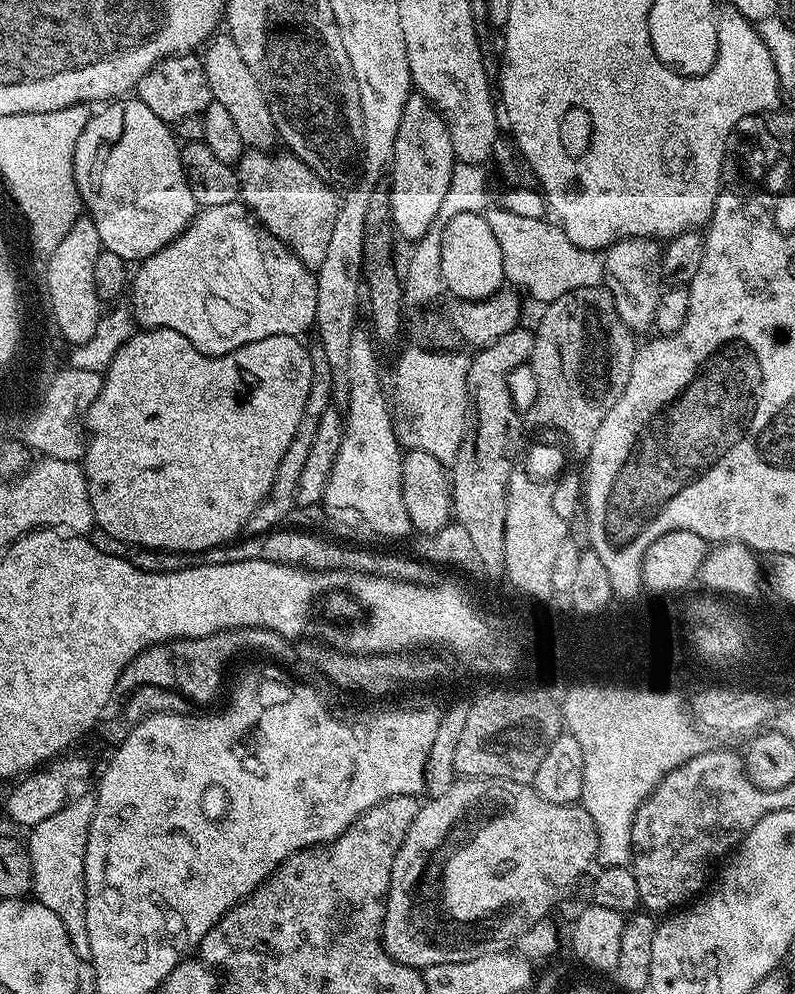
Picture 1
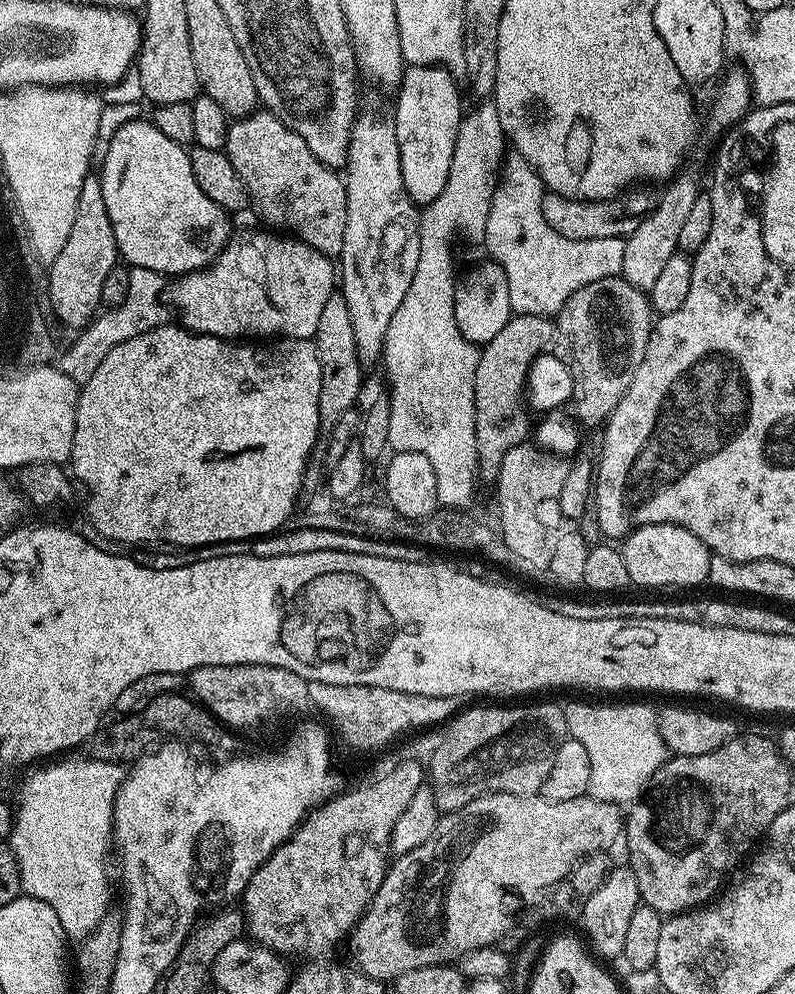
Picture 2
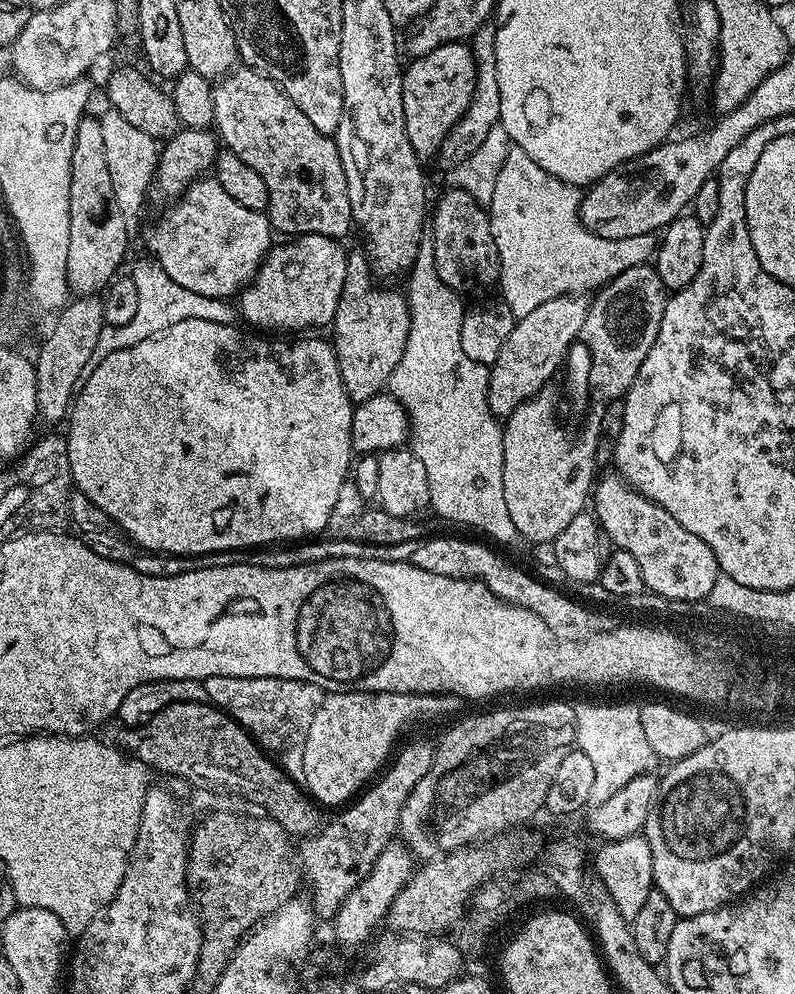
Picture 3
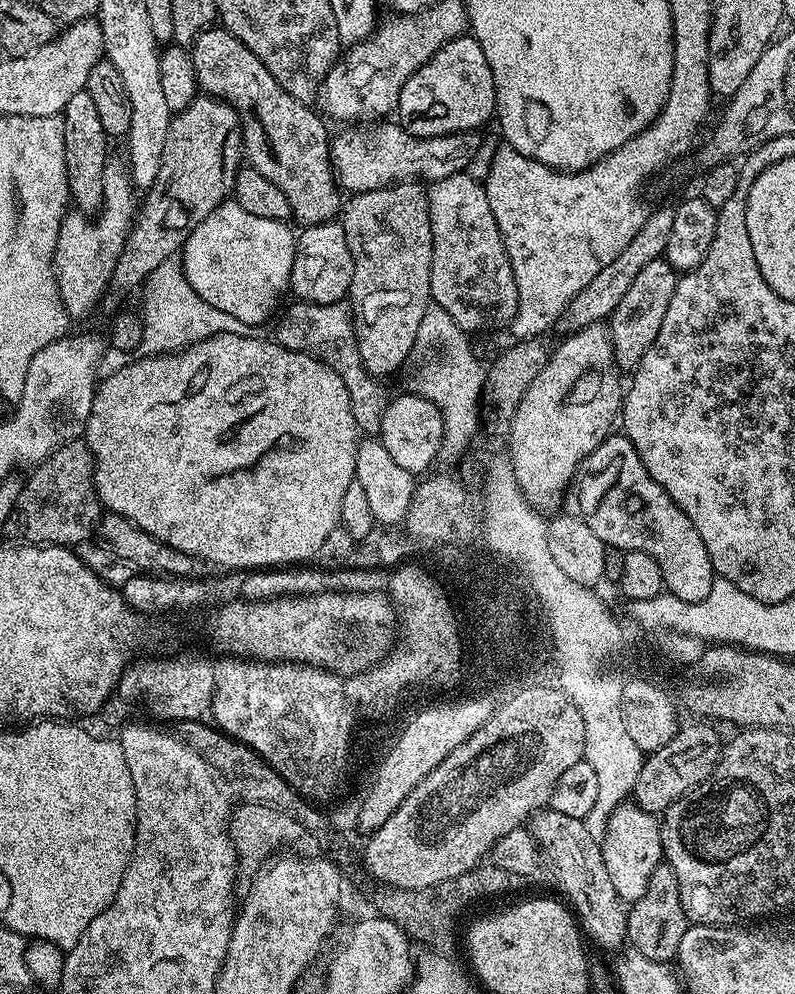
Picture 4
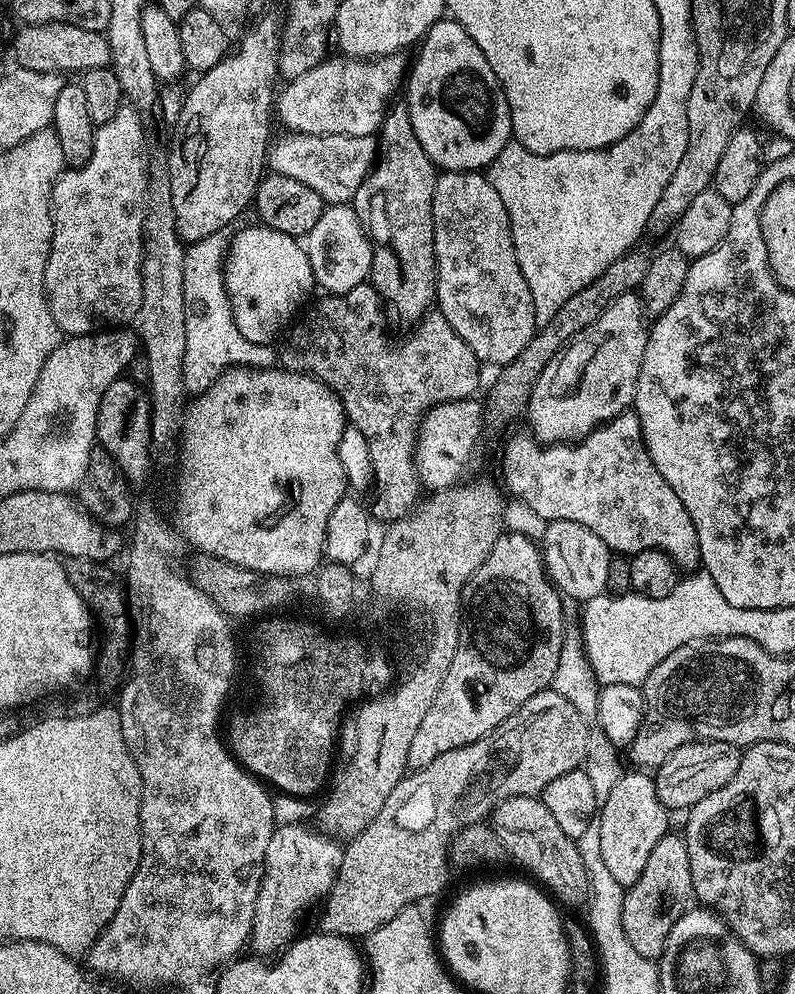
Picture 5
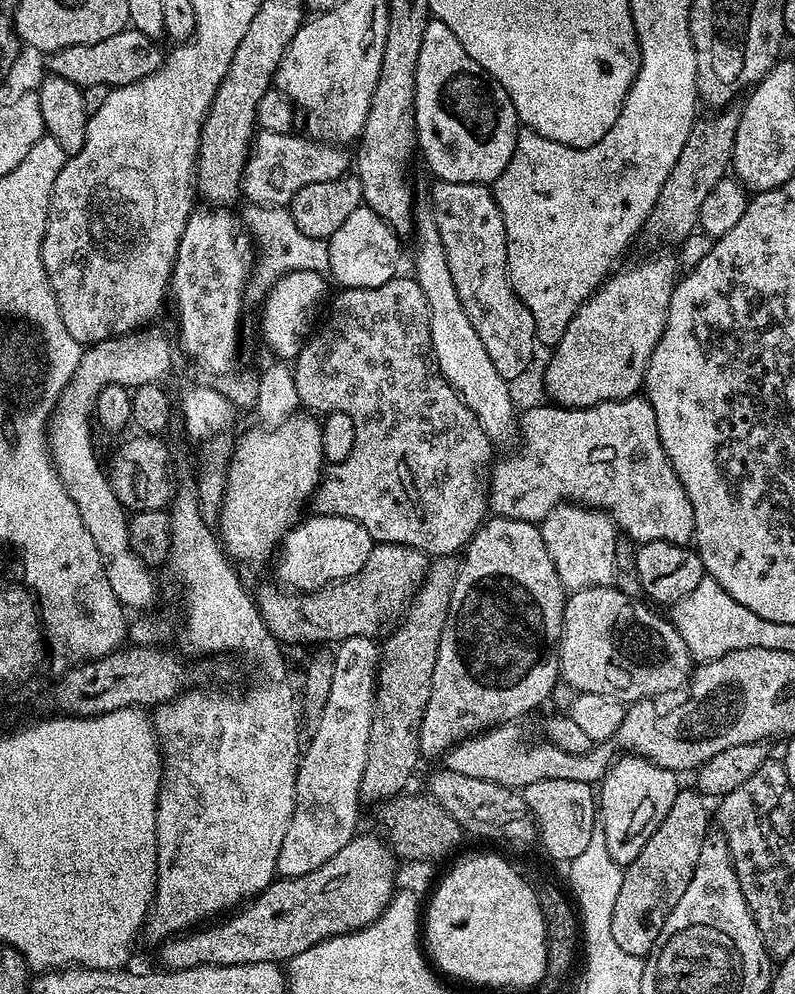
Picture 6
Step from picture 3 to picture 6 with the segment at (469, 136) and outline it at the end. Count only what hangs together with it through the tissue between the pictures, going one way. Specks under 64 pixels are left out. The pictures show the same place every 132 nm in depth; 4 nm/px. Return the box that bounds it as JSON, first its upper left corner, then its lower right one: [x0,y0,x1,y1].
[244,131,350,206]

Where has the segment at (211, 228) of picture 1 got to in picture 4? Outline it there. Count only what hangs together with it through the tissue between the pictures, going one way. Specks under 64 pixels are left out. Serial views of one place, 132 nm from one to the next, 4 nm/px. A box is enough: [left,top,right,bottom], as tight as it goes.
[290,223,354,304]

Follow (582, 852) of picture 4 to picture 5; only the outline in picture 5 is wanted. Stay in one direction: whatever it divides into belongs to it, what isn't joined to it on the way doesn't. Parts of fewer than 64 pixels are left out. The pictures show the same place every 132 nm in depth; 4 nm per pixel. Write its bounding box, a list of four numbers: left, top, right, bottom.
[490,795,589,905]

